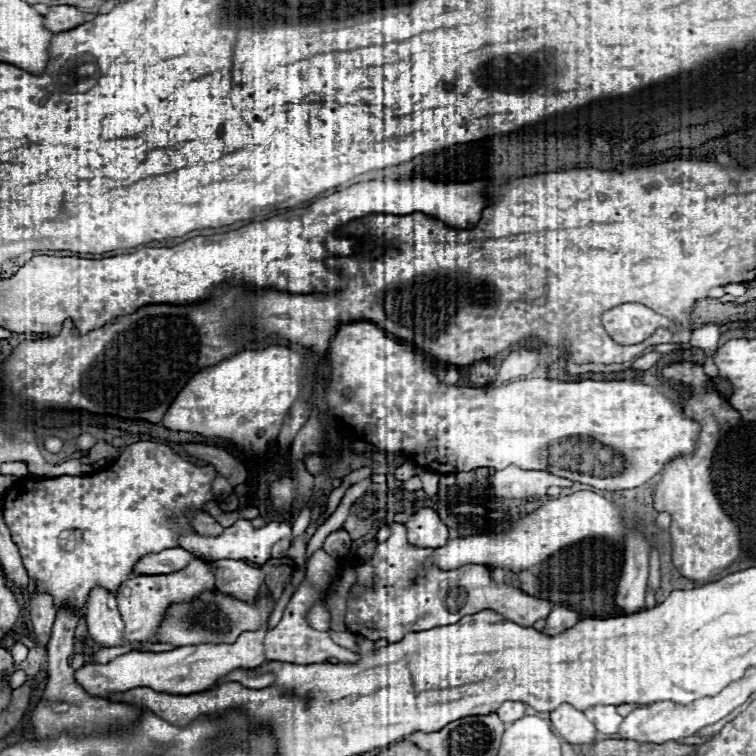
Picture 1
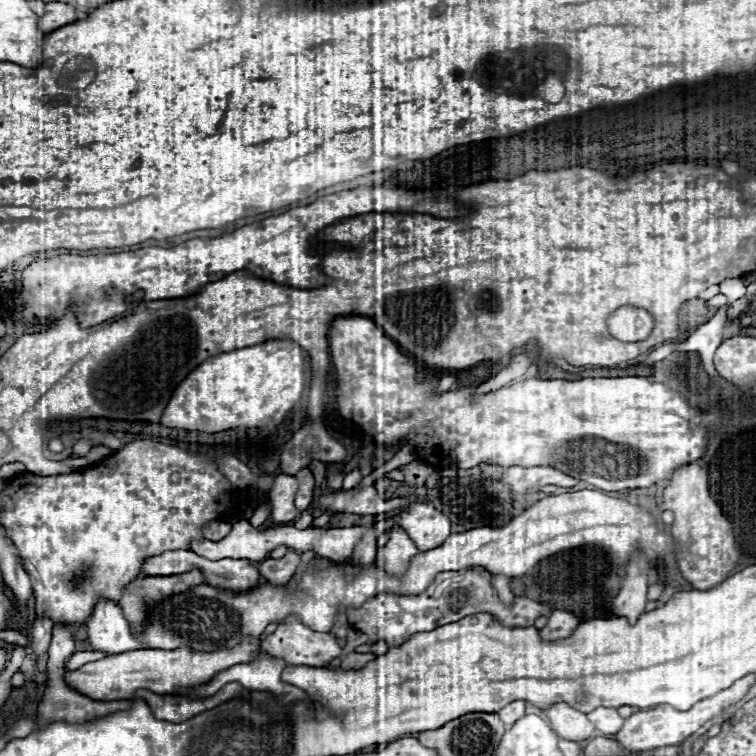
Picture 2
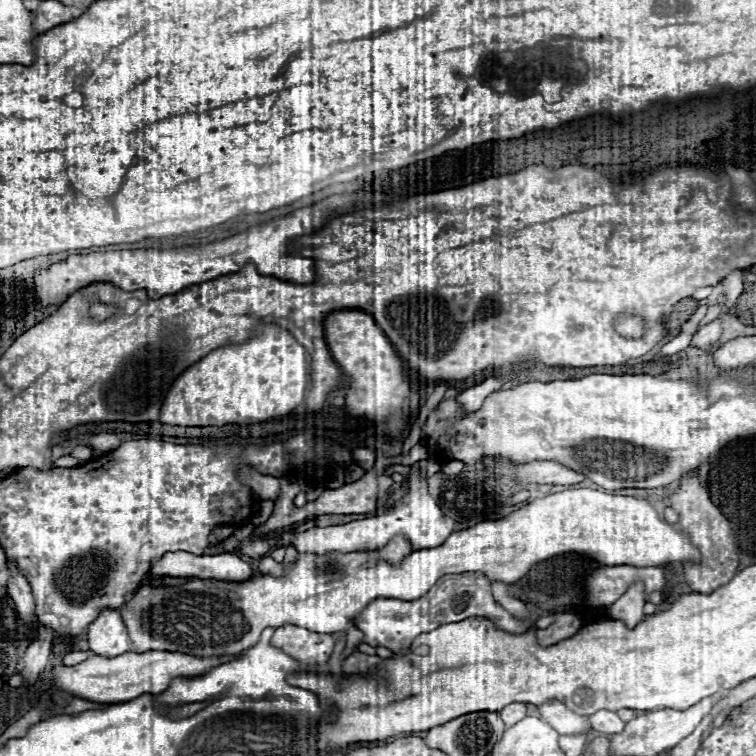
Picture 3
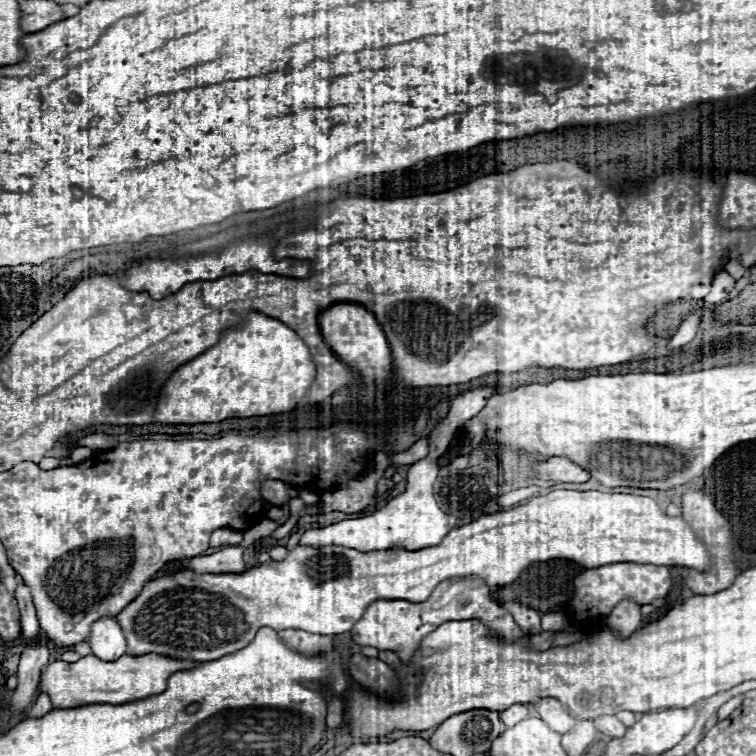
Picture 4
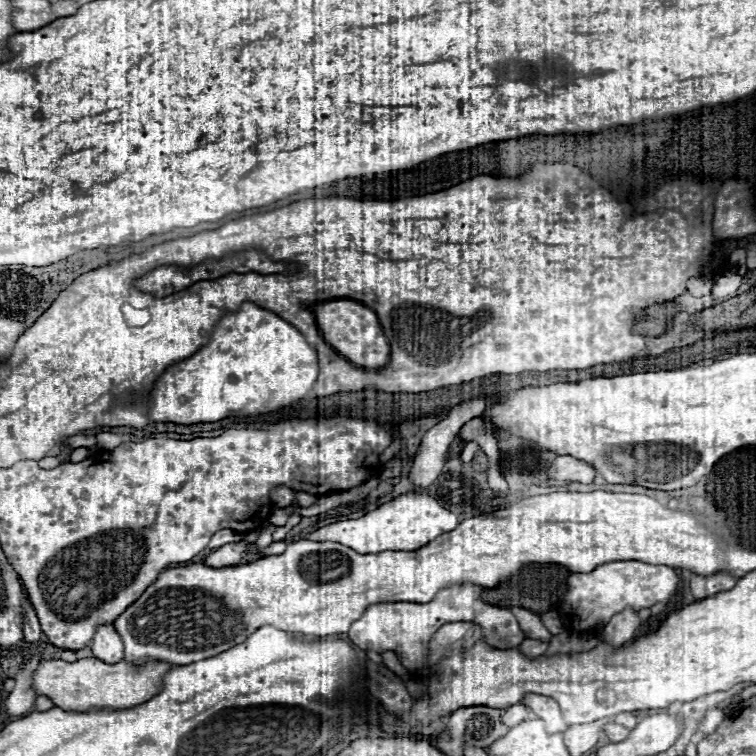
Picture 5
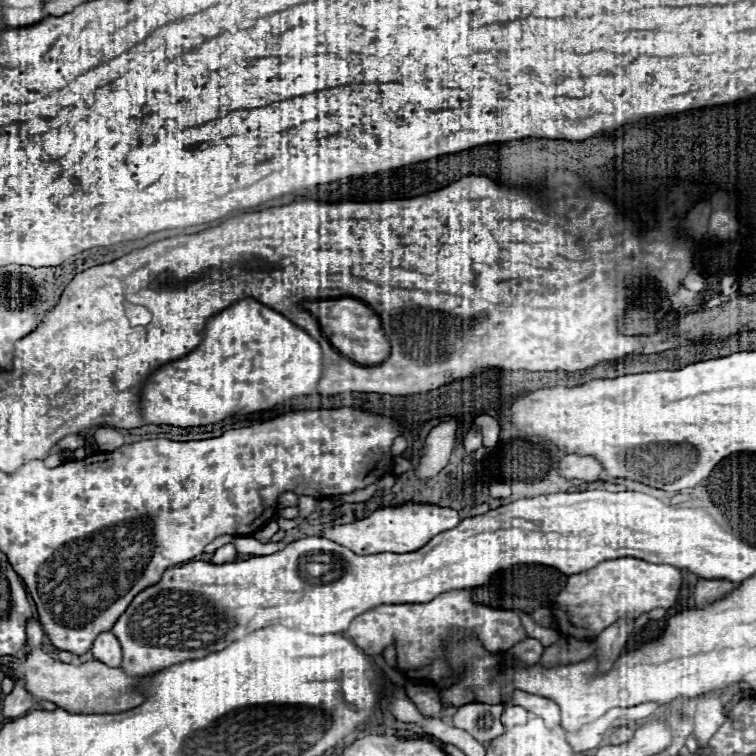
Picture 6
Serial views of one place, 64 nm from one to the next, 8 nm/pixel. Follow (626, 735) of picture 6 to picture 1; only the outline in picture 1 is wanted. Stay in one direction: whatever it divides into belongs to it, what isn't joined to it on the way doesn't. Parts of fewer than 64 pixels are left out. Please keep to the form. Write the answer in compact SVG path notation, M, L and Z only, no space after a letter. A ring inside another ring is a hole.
M592 706L584 714L596 724L598 732L602 734L616 734L622 724L622 716L616 712L616 706Z

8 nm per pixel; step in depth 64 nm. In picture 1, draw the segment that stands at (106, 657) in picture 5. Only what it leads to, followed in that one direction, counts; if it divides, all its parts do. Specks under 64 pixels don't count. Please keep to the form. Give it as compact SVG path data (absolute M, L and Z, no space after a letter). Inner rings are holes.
M96 586L90 592L90 598L86 602L86 622L88 622L88 632L94 638L94 642L112 648L112 646L148 646L154 652L162 652L162 650L170 650L176 646L168 646L168 644L134 644L134 642L124 642L122 640L122 632L124 632L124 622L118 614L116 608L116 598L114 594L110 594L108 590L102 590L102 586Z

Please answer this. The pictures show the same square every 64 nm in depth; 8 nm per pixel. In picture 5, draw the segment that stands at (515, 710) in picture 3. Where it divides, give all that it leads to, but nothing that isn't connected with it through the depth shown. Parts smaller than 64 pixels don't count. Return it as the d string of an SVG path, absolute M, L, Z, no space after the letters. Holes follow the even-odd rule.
M514 704L514 706L510 706L510 708L506 708L504 712L502 712L502 722L506 724L506 726L516 726L518 722L524 722L526 718L528 718L528 714L530 714L530 710L526 708L526 706L522 706L522 704Z

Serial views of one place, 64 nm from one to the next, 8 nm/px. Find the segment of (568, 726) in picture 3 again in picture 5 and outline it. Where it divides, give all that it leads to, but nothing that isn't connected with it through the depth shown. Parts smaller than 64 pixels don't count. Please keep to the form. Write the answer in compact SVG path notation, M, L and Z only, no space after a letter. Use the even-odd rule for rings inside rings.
M530 694L530 696L526 696L522 700L522 704L530 706L534 710L534 714L538 714L542 720L546 720L546 728L550 732L564 732L568 728L566 722L564 722L564 718L562 718L558 702L554 702L552 698Z

